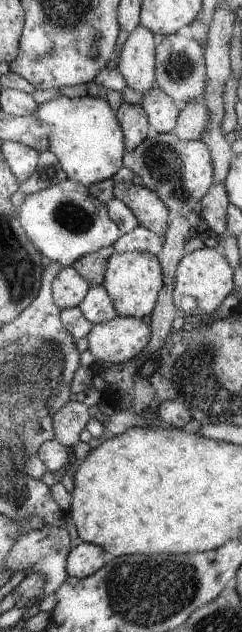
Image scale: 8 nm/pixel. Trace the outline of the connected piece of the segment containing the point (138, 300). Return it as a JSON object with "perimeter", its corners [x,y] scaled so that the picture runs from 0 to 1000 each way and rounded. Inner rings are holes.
{"perimeter":[[[570,397],[471,400],[442,411],[426,454],[446,460],[488,500],[595,503],[640,486],[674,454],[674,430],[653,407]]]}

